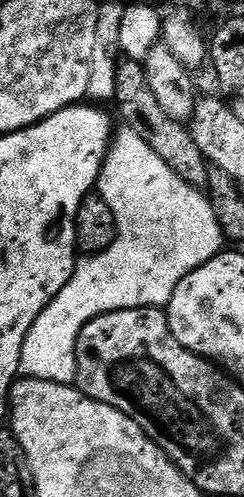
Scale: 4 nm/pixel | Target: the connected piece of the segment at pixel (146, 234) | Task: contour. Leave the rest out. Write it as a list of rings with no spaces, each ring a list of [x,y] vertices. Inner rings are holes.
[[[126,127],[120,130],[114,134],[97,182],[98,196],[109,203],[115,216],[115,242],[103,253],[84,256],[69,283],[29,327],[19,372],[32,381],[75,385],[77,339],[93,318],[118,309],[165,307],[185,275],[224,252],[225,238],[206,192],[185,183],[141,135]]]

